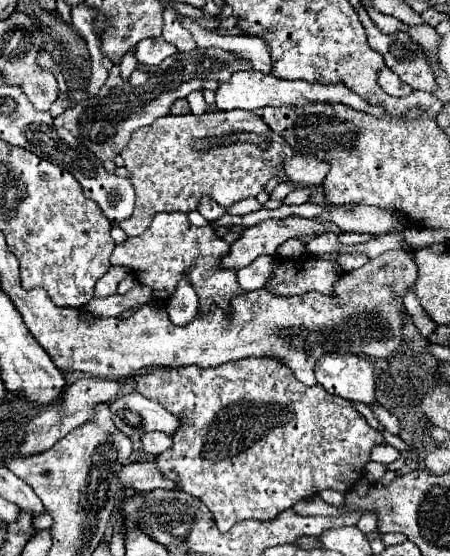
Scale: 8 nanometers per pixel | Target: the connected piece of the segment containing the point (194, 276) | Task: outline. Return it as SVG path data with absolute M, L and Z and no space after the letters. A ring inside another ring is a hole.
M156 214L152 218L150 228L134 238L126 238L122 244L116 244L112 252L112 266L126 266L132 270L140 284L146 284L154 290L154 298L164 302L176 290L176 284L184 270L190 268L188 280L192 282L198 298L200 310L206 312L212 304L222 306L226 310L232 296L242 294L244 290L238 286L236 270L218 270L218 262L222 254L228 252L228 244L214 234L210 226L196 228L188 222L186 214Z

